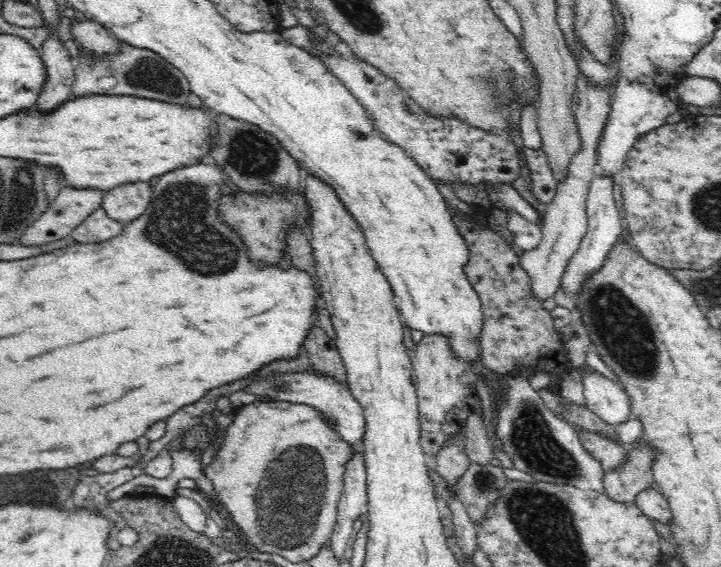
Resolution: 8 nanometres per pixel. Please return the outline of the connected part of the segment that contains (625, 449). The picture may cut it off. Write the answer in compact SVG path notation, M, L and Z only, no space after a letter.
M580 430L580 440L583 447L588 451L596 463L605 472L616 472L622 470L622 466L629 462L631 454L630 446L624 444L617 436L608 437L606 433L600 431Z

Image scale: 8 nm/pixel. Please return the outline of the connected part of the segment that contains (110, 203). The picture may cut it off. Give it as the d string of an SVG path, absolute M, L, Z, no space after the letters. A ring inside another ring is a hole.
M138 182L122 185L104 194L100 210L104 209L113 219L126 222L134 220L134 216L144 216L154 198L152 184Z

